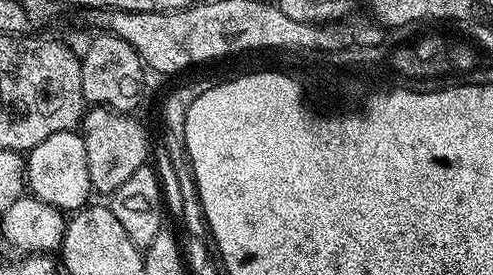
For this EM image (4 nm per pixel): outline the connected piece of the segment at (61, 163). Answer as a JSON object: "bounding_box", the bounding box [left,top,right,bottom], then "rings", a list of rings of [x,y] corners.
{"bounding_box":[26,129,94,211],"rings":[[[67,129],[50,139],[42,139],[38,147],[26,153],[26,189],[31,196],[50,203],[61,211],[83,209],[94,190],[90,183],[90,163],[86,163],[86,143],[79,132]]]}

